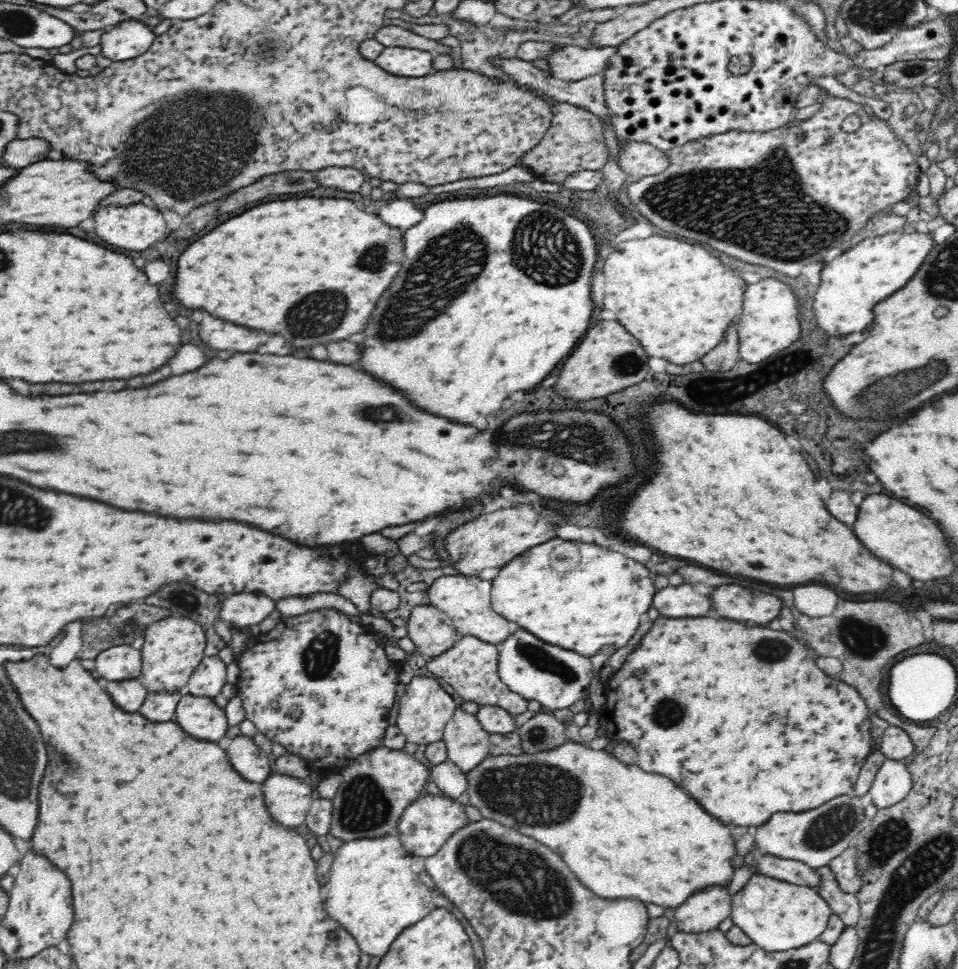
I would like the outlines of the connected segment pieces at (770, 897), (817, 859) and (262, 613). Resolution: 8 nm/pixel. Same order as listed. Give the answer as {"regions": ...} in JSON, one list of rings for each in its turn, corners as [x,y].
{"regions":[[[[752,875],[732,900],[732,920],[735,926],[752,938],[752,942],[770,952],[784,952],[820,941],[826,932],[832,907],[817,889],[796,886],[771,876]]],[[[848,794],[830,800],[811,811],[800,814],[776,814],[766,824],[756,827],[755,846],[758,857],[776,857],[776,859],[800,861],[812,865],[812,868],[820,869],[828,867],[832,860],[838,858],[856,840],[855,836],[863,829],[866,823],[864,807],[860,796],[852,797]]],[[[233,595],[222,604],[221,618],[229,626],[249,631],[264,622],[276,609],[276,602],[262,595]]]]}

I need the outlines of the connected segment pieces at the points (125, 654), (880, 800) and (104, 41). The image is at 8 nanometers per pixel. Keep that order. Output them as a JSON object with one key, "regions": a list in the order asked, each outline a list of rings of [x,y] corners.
{"regions":[[[[128,645],[114,646],[96,656],[93,673],[108,681],[139,679],[141,664],[141,650]]],[[[887,759],[869,788],[874,806],[878,809],[894,806],[901,801],[912,786],[906,761]]],[[[128,19],[104,31],[100,40],[100,55],[112,61],[136,58],[154,44],[156,32],[144,21]]]]}

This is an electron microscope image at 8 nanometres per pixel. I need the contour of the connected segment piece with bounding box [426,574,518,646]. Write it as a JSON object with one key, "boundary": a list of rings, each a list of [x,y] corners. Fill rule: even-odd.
{"boundary":[[[456,574],[439,577],[426,592],[431,606],[444,612],[452,620],[458,636],[472,636],[498,646],[504,643],[508,636],[512,636],[518,630],[518,626],[493,612],[491,589],[491,582],[480,580],[477,575]]]}

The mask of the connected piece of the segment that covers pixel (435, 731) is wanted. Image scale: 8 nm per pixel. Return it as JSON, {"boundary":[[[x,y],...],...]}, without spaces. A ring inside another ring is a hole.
{"boundary":[[[413,676],[412,680],[405,685],[406,690],[403,696],[400,696],[399,716],[396,725],[406,736],[406,741],[412,744],[432,744],[443,740],[443,732],[451,719],[455,716],[456,704],[452,696],[446,693],[435,676]]]}

